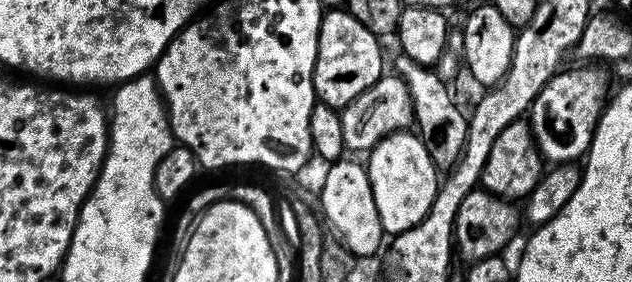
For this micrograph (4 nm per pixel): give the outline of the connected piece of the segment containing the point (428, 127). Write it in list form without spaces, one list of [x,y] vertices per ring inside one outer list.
[[[400,54],[395,61],[394,70],[405,77],[411,98],[413,101],[414,124],[418,125],[419,133],[425,141],[426,151],[431,155],[436,155],[438,162],[445,163],[452,159],[458,160],[465,147],[468,131],[468,118],[465,113],[461,113],[458,107],[451,103],[448,89],[445,83],[440,80],[438,74],[432,70],[423,68],[418,63],[413,62],[405,54]]]

